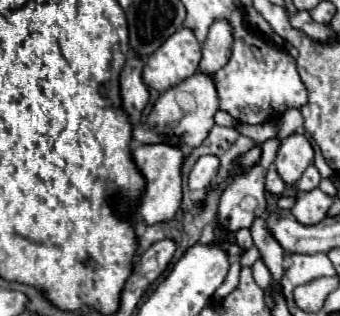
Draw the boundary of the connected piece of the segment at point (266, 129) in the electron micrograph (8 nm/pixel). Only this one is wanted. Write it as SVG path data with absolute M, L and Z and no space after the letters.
M240 123L237 130L240 134L253 139L256 143L262 143L277 136L277 130L271 123L258 125Z

